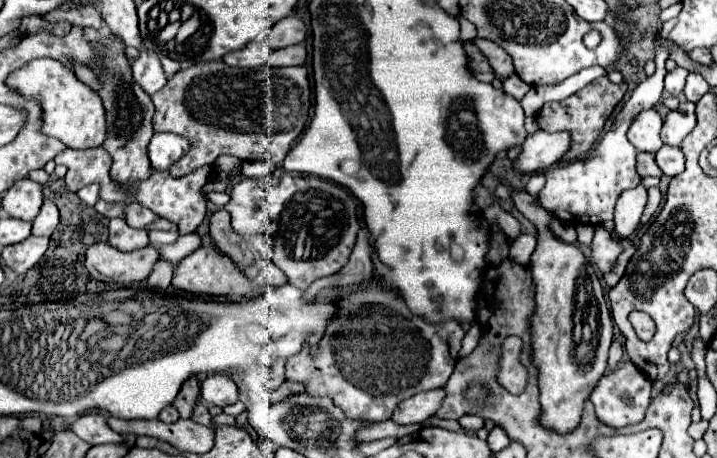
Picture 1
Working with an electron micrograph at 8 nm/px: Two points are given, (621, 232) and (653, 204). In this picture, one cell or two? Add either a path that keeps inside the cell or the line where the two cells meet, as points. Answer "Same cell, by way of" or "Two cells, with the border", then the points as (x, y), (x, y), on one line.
Two cells, with the border (641, 227), (640, 220), (648, 201), (648, 188)

